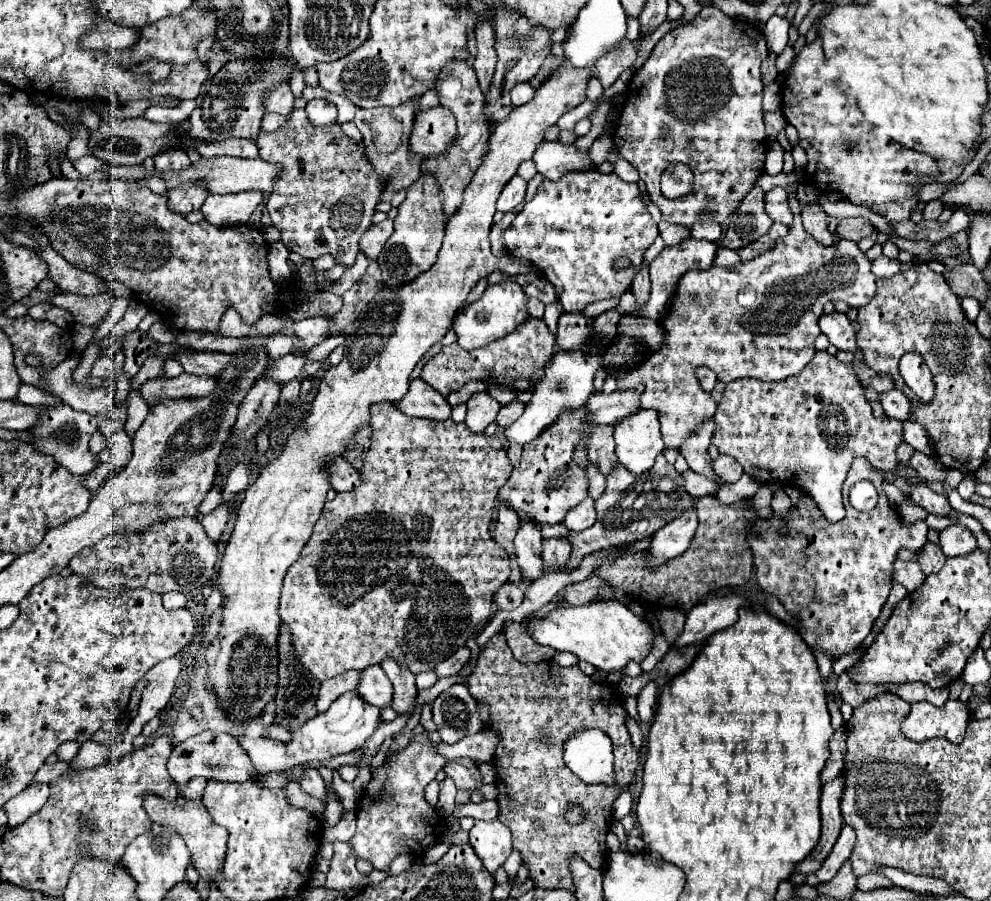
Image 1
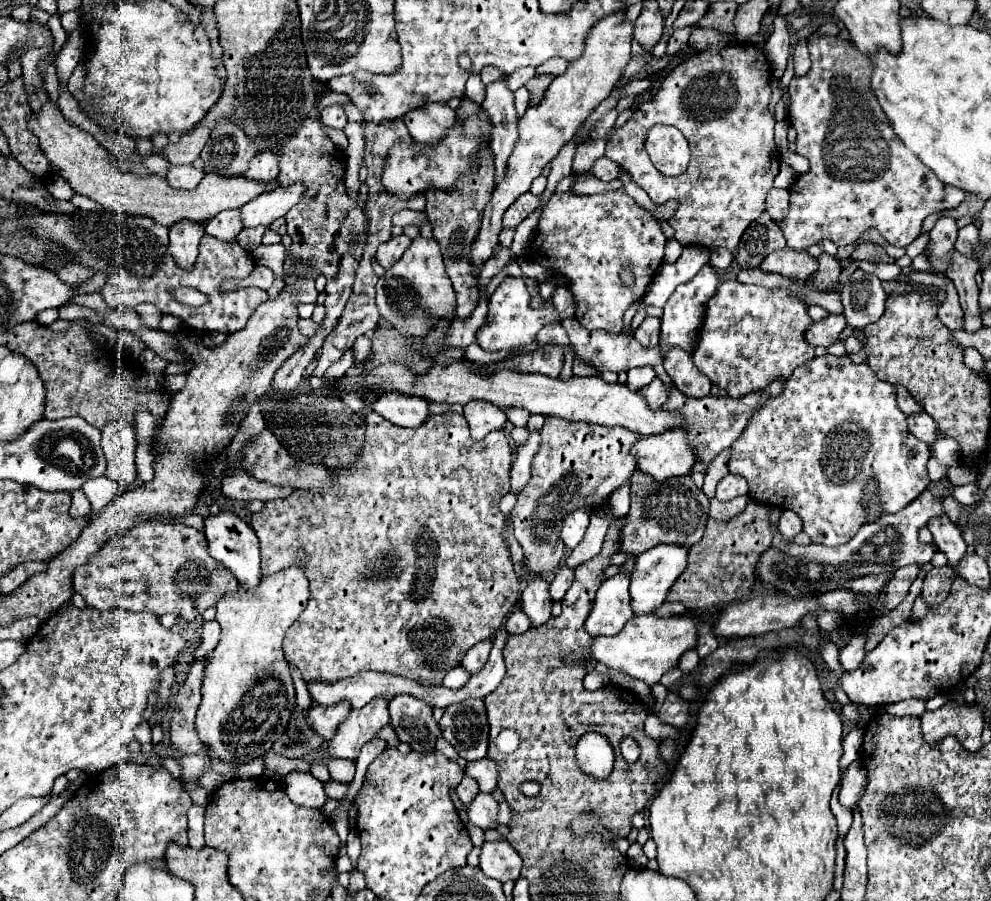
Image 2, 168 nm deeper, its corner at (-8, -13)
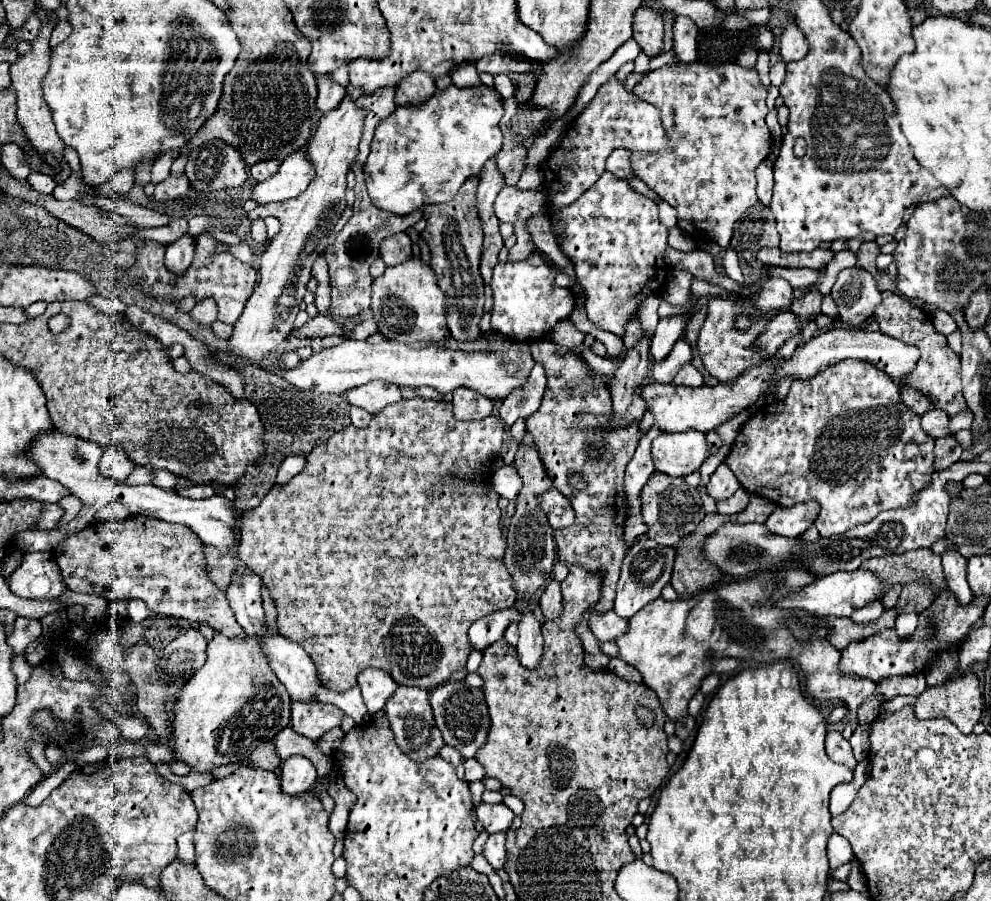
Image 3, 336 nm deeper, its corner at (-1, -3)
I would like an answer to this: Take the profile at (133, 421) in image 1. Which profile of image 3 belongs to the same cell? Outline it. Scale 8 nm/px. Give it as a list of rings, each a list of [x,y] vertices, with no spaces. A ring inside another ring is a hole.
[[[65,496],[65,498],[61,498],[59,502],[57,502],[59,506],[63,506],[63,510],[65,510],[65,514],[63,514],[63,518],[57,522],[57,526],[55,528],[63,528],[63,526],[67,526],[69,522],[71,522],[71,518],[75,518],[75,514],[79,512],[79,500],[73,500],[71,496]]]

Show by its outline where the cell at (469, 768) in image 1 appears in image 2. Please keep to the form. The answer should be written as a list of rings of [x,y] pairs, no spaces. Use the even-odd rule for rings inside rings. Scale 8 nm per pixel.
[[[478,792],[474,800],[468,804],[468,820],[480,826],[482,830],[494,828],[498,824],[496,812],[498,812],[498,802],[490,794],[484,794],[484,792]]]

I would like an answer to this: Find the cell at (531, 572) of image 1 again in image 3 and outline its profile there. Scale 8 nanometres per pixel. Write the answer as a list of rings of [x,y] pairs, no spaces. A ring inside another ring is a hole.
[[[523,612],[523,620],[519,624],[519,644],[517,644],[517,656],[523,668],[533,670],[539,666],[543,656],[543,636],[541,636],[541,624],[535,620],[531,612]]]

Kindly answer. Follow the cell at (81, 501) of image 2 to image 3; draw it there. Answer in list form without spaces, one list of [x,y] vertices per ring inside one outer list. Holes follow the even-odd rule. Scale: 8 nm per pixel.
[[[43,504],[43,508],[41,508],[41,516],[39,516],[39,526],[35,526],[35,530],[51,530],[57,522],[59,522],[59,518],[63,516],[63,508],[61,506],[57,506],[57,504]]]

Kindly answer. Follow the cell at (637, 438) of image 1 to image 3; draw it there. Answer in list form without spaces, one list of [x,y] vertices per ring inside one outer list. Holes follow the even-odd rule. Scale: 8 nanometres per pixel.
[[[689,430],[689,432],[675,432],[675,434],[661,434],[653,440],[653,460],[655,470],[685,478],[699,470],[703,460],[709,456],[709,444],[703,432]]]

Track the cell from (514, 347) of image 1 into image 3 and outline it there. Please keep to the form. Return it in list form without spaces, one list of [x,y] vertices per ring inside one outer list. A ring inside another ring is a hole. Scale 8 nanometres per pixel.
[[[539,340],[531,342],[531,352],[537,364],[541,364],[547,372],[547,396],[543,398],[543,408],[527,418],[527,430],[535,438],[535,446],[539,450],[539,458],[545,466],[547,476],[553,486],[567,498],[573,498],[573,488],[567,484],[569,470],[581,472],[589,480],[589,488],[575,492],[575,522],[567,528],[555,530],[557,554],[565,566],[581,566],[591,574],[601,576],[601,598],[583,614],[577,624],[577,636],[581,638],[581,646],[585,652],[585,664],[593,670],[605,670],[609,664],[609,656],[601,652],[599,640],[593,636],[589,628],[591,614],[605,614],[613,608],[615,600],[615,584],[619,580],[619,568],[623,556],[629,550],[629,544],[623,540],[623,522],[627,518],[627,494],[623,484],[625,466],[629,464],[641,436],[639,422],[629,424],[625,446],[607,446],[605,432],[613,424],[613,406],[611,394],[605,386],[603,376],[589,370],[585,360],[573,350],[565,350],[553,342]],[[597,396],[597,398],[595,398]]]

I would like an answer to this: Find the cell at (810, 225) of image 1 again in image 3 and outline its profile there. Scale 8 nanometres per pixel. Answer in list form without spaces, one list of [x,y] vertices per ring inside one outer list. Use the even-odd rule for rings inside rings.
[[[819,292],[805,294],[801,300],[795,300],[795,302],[791,304],[791,312],[793,312],[803,324],[807,324],[811,318],[817,318],[817,314],[821,314],[821,294],[819,294]]]

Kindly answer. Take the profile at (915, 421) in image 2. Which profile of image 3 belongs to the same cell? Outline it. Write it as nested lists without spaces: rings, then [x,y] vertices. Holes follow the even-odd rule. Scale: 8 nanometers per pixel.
[[[933,408],[933,410],[925,412],[925,416],[921,416],[921,426],[933,438],[947,436],[949,434],[949,414],[943,412],[943,410]]]

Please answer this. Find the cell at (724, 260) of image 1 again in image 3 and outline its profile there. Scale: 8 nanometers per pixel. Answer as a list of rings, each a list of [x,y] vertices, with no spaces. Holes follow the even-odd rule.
[[[773,268],[771,276],[777,278],[785,278],[793,288],[801,288],[801,286],[811,286],[817,284],[819,280],[819,270],[805,270],[805,268]]]

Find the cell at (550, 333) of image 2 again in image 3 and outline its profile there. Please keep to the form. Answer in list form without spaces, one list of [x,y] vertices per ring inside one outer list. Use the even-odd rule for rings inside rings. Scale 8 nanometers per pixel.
[[[565,320],[561,324],[557,324],[557,328],[551,332],[551,342],[563,346],[563,348],[575,348],[575,346],[581,346],[583,344],[583,338],[585,334],[579,332],[571,320]]]

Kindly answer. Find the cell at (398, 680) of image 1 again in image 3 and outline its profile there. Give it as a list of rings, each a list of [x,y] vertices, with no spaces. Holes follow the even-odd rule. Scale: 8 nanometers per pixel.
[[[399,686],[397,692],[393,694],[393,698],[389,700],[389,704],[385,706],[385,712],[387,712],[391,728],[395,732],[397,746],[415,762],[437,756],[439,750],[445,746],[441,732],[439,732],[439,728],[435,726],[435,720],[433,720],[433,712],[431,712],[431,704],[429,704],[429,692],[425,692],[421,688]]]

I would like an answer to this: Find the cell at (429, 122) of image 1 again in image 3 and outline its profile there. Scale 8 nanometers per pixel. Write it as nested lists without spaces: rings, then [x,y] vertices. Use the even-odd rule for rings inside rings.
[[[413,72],[411,76],[407,76],[405,80],[399,82],[397,86],[397,96],[395,102],[399,106],[407,106],[407,104],[421,104],[425,102],[425,98],[435,94],[435,80],[429,72]]]

